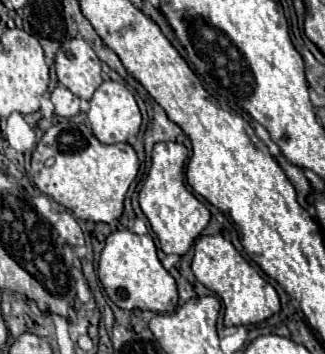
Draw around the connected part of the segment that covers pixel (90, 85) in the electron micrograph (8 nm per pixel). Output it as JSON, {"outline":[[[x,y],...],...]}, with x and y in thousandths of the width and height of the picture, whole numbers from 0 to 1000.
{"outline":[[[215,110],[172,144],[172,212],[185,240],[246,280],[283,280],[314,234],[302,155],[258,110]]]}

